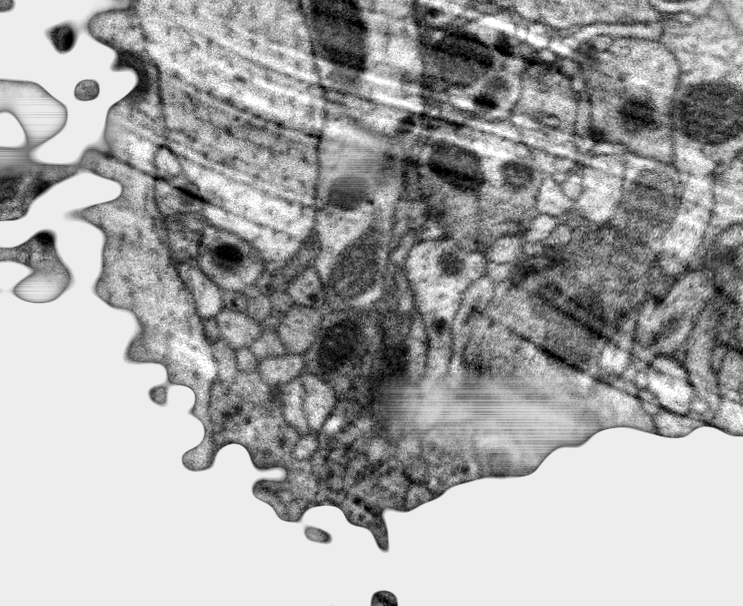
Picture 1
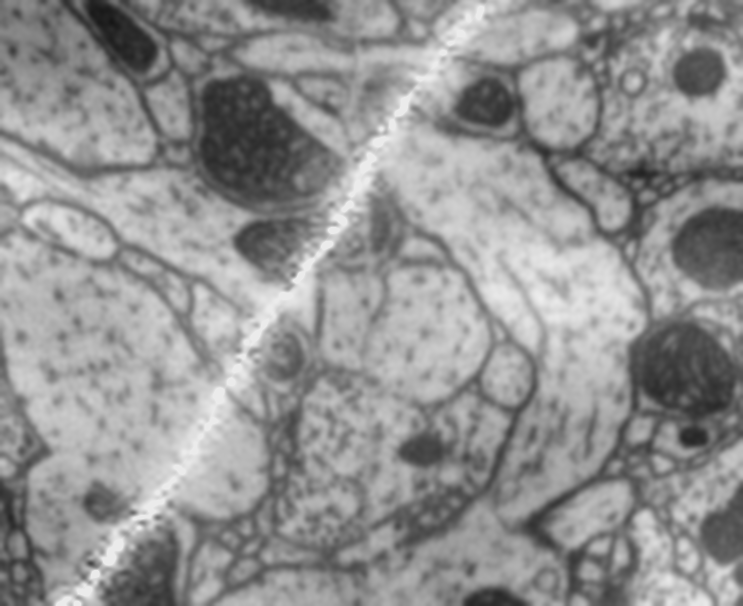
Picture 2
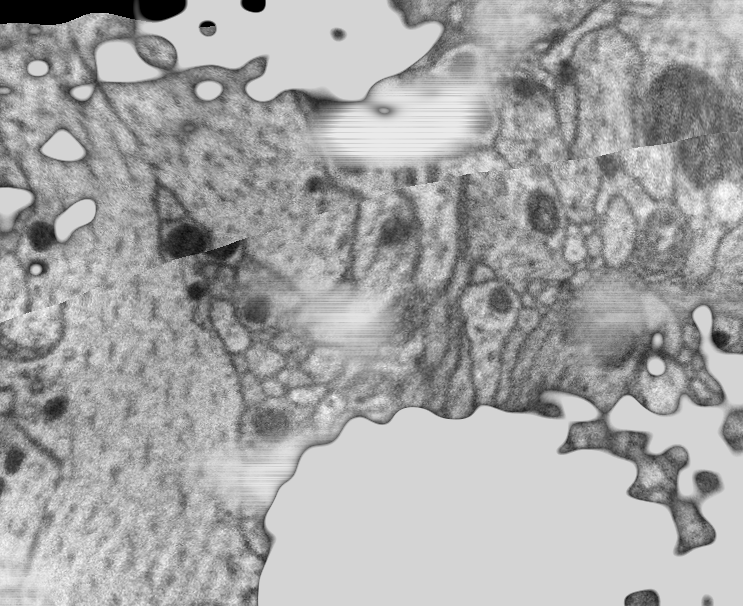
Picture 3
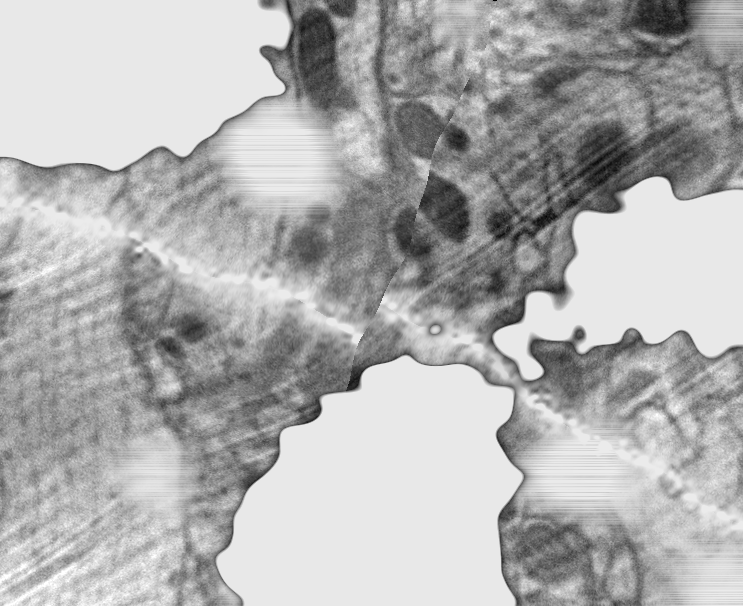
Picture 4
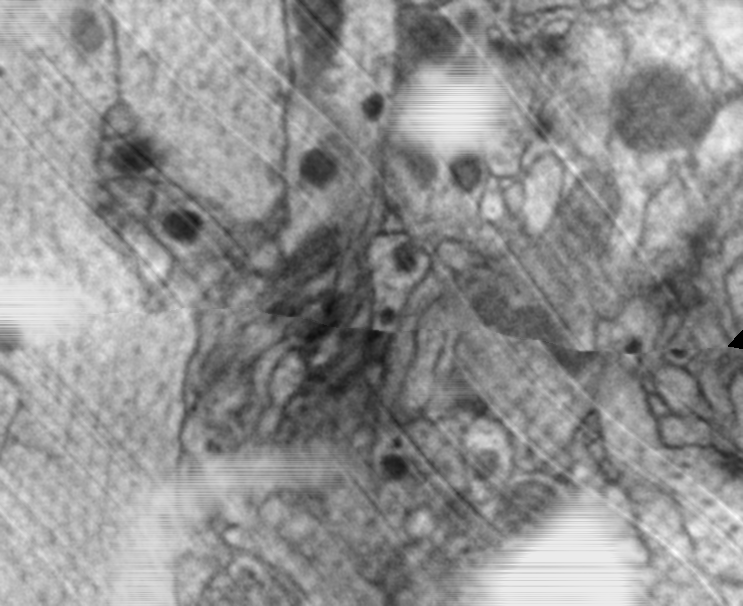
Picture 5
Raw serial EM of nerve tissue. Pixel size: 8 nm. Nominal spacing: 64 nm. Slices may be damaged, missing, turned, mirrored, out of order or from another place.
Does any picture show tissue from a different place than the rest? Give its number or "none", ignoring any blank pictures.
2

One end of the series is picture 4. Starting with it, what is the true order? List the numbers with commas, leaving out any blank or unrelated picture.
4, 1, 5, 3

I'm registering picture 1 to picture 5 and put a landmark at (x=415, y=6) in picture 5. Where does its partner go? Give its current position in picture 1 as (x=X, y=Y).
(x=440, y=26)

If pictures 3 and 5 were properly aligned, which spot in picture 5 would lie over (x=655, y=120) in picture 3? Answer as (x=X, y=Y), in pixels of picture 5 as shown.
(x=630, y=95)

